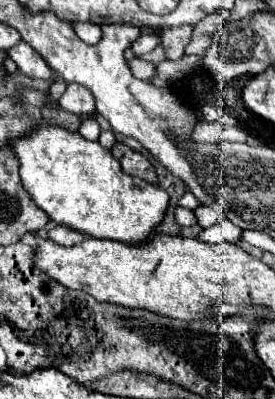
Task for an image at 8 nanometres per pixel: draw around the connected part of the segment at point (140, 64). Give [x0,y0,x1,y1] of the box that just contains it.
[128,59,154,81]

